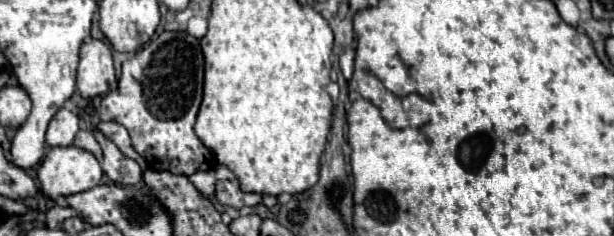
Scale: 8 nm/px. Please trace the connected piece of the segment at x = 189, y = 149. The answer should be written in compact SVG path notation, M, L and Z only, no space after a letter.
M165 31L133 59L123 63L123 73L115 91L109 91L99 107L101 121L121 123L133 141L133 149L145 157L153 171L193 175L215 165L213 153L195 135L195 117L203 95L203 53L199 39Z

